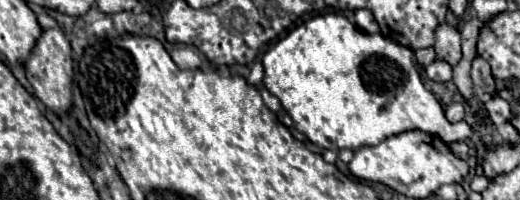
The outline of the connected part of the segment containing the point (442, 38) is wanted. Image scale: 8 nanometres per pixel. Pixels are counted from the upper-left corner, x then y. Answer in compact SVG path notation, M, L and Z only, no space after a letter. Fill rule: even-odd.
M444 21L436 27L434 35L436 35L434 49L436 49L438 57L448 61L450 65L458 63L458 59L460 59L460 31Z

